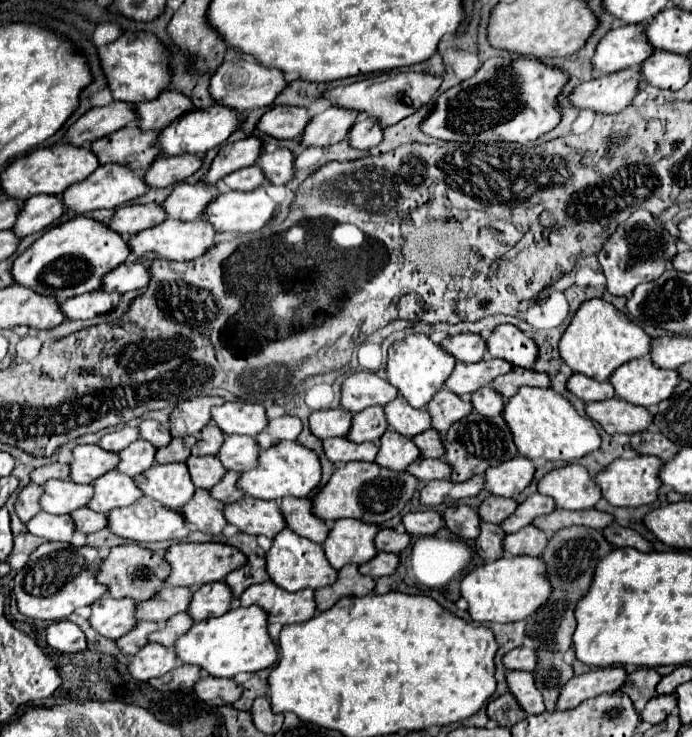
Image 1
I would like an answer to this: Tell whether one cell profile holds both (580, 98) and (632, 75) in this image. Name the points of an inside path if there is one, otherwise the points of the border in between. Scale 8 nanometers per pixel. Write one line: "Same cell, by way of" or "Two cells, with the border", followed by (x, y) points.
Same cell, by way of (581, 99), (613, 84)

